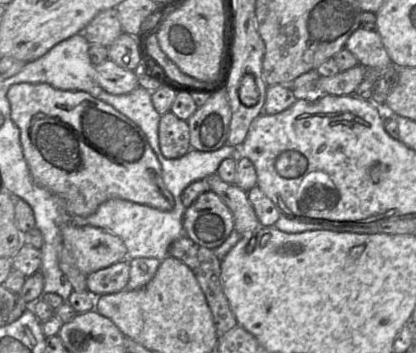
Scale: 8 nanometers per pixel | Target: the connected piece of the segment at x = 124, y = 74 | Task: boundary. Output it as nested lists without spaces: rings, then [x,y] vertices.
[[[110,59],[95,66],[95,71],[98,84],[110,94],[128,94],[139,86],[134,71],[122,68]]]

